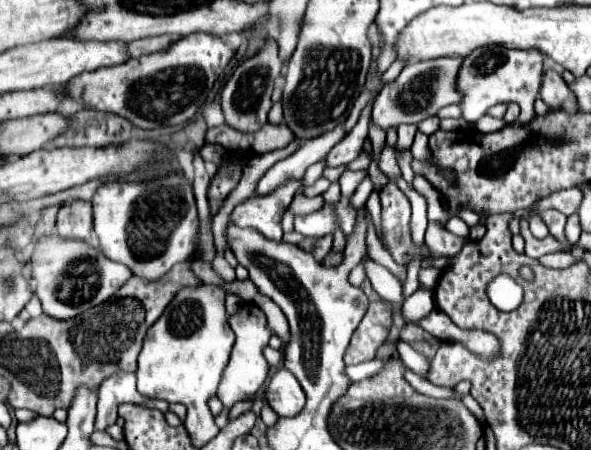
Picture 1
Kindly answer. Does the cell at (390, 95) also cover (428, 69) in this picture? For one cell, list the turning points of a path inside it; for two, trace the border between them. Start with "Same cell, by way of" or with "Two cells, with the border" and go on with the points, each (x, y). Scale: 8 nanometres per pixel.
Same cell, by way of (409, 74)

